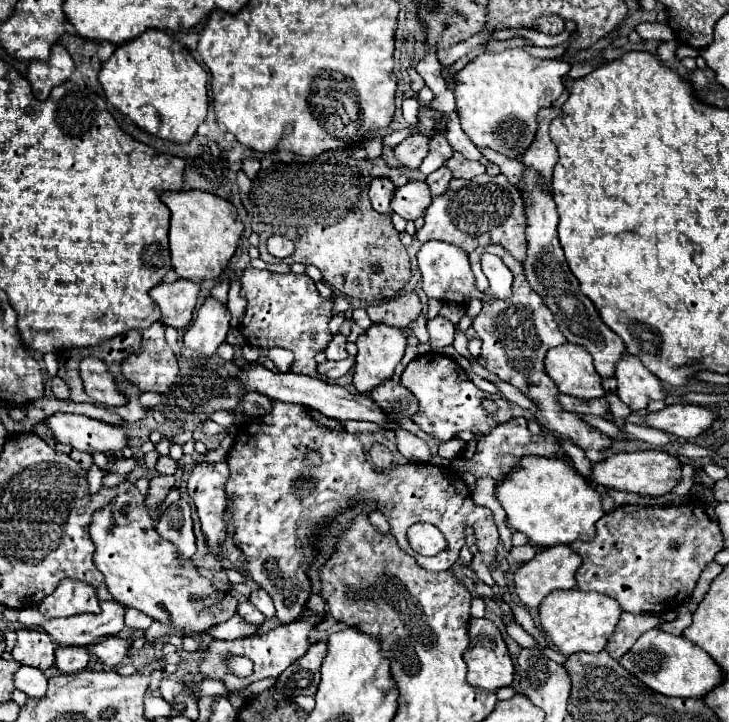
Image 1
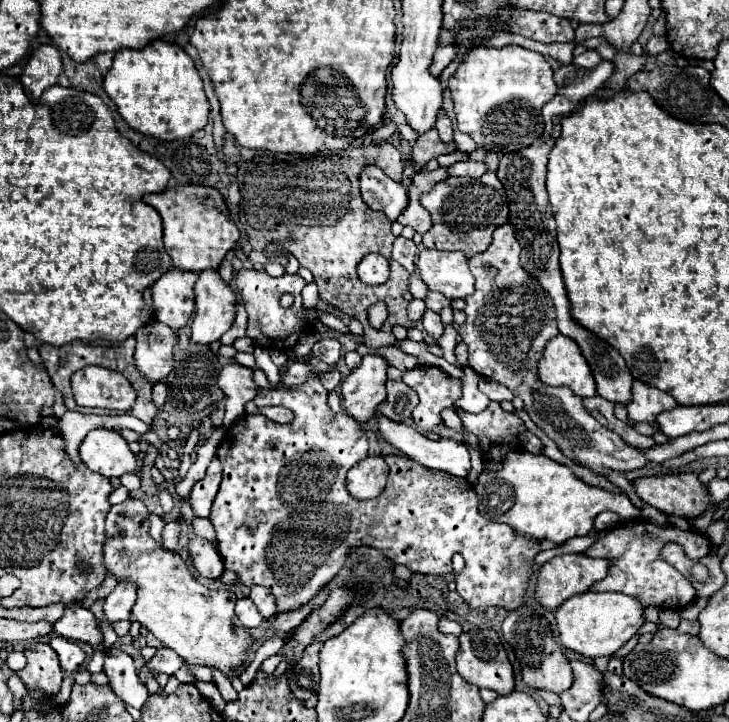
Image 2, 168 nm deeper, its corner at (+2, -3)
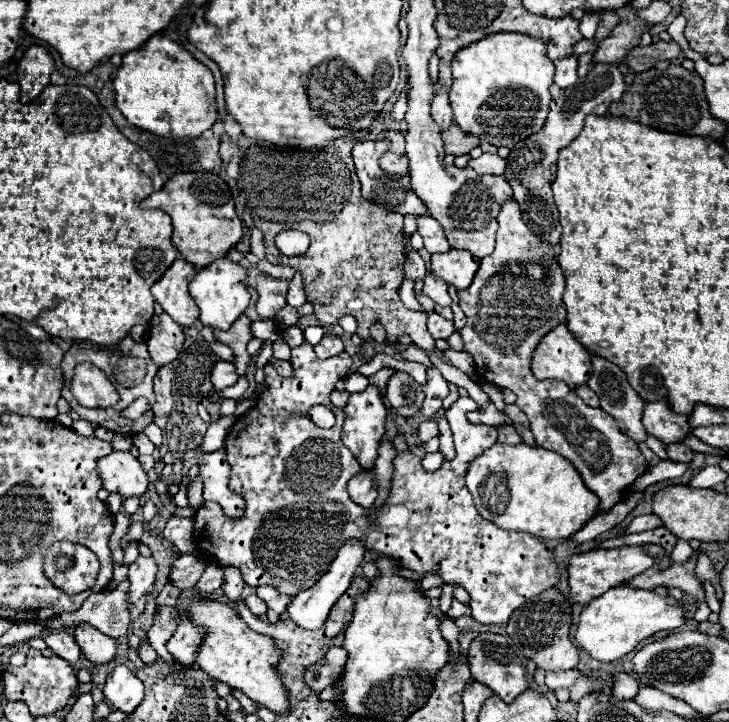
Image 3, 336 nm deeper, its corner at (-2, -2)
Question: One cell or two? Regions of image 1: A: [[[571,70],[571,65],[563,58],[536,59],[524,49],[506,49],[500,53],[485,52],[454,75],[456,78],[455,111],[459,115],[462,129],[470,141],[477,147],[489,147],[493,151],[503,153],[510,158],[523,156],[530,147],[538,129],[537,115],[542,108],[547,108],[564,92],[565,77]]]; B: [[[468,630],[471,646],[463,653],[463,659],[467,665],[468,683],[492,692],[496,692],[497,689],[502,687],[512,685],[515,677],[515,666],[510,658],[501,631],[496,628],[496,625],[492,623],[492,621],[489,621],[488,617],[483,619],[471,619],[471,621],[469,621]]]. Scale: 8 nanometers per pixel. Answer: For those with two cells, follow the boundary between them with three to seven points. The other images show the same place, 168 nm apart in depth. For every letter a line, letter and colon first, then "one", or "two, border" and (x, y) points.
A: one
B: one

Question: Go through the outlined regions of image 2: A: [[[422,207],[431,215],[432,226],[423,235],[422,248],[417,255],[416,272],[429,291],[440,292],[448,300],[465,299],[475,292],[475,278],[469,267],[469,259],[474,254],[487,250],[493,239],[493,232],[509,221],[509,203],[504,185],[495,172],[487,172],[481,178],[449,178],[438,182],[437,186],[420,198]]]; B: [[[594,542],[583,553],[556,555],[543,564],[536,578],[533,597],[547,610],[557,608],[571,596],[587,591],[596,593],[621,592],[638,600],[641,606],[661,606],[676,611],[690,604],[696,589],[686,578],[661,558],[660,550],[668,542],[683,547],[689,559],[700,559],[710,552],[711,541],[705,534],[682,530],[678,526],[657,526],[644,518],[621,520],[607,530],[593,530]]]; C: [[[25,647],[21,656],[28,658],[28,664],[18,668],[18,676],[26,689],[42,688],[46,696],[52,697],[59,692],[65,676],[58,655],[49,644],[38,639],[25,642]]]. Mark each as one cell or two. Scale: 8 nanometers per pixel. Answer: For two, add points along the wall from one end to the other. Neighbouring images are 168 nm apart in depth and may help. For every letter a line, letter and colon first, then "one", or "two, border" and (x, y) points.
A: two, border (422, 247), (458, 250), (469, 258)
B: two, border (582, 553), (605, 558), (610, 563), (606, 574), (596, 581), (589, 590)
C: one

